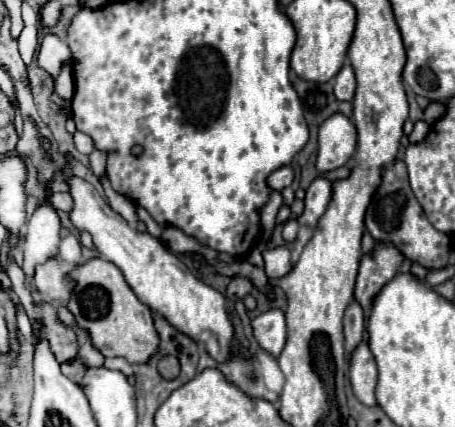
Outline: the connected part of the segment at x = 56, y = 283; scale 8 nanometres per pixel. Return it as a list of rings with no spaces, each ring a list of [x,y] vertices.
[[[50,259],[48,263],[36,267],[34,287],[36,287],[36,291],[40,293],[40,297],[44,297],[44,299],[46,299],[46,297],[56,299],[56,301],[60,303],[60,311],[58,311],[60,319],[62,319],[66,325],[70,325],[70,327],[76,331],[78,337],[88,339],[88,333],[74,325],[74,317],[72,317],[72,313],[66,309],[66,303],[68,303],[68,299],[70,299],[70,291],[72,291],[72,287],[74,287],[74,283],[68,281],[66,273],[60,269],[60,263],[58,263],[56,259]]]

